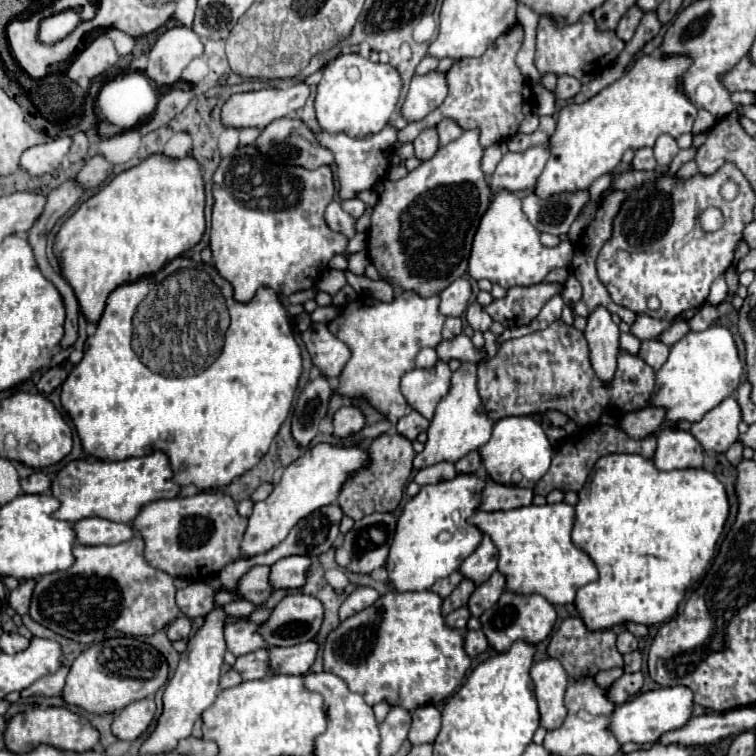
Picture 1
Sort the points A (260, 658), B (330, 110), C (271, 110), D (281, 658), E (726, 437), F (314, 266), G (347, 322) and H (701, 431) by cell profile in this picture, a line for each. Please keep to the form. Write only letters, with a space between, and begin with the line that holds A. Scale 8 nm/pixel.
A
B
C
D
E H
F
G

